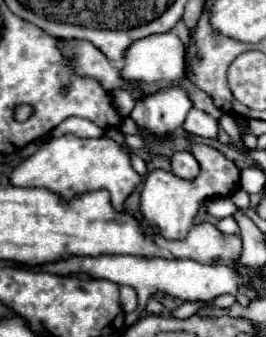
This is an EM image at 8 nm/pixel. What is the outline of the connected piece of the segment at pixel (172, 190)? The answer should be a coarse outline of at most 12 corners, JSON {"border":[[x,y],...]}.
{"border":[[193,144],[192,181],[154,169],[142,217],[184,239],[206,199],[228,197],[240,169],[216,147]]}

